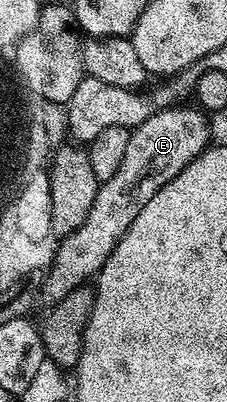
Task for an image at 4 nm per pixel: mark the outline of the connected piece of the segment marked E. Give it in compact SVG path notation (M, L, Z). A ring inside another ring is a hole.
M188 106L163 108L131 129L132 137L126 145L122 166L118 166L114 178L101 183L94 204L90 206L90 214L86 214L86 222L57 243L60 245L52 256L52 265L44 276L44 285L38 288L39 299L45 300L45 305L56 304L66 298L70 290L87 285L99 274L114 246L118 246L122 234L126 234L130 222L138 218L138 210L142 210L142 206L146 206L146 202L150 202L150 198L154 198L154 194L158 194L166 182L186 170L186 166L190 166L190 162L194 162L194 158L209 147L209 117L199 107L184 107Z

